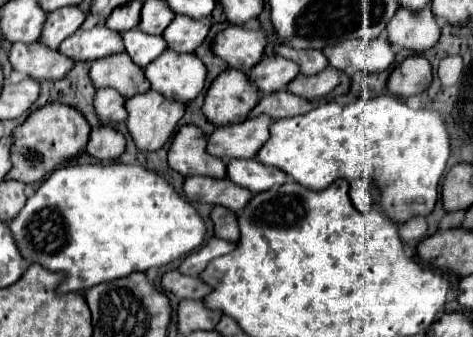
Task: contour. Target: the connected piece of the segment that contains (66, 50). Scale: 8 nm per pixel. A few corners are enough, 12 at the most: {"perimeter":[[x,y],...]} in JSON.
{"perimeter":[[99,25],[59,45],[73,61],[123,51],[121,35]]}

